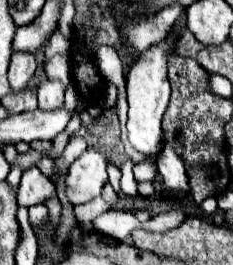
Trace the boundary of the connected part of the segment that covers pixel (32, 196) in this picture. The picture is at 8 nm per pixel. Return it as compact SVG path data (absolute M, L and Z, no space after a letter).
M29 168L27 172L23 172L17 192L19 206L43 204L47 198L51 198L51 194L55 194L55 184L37 168Z

